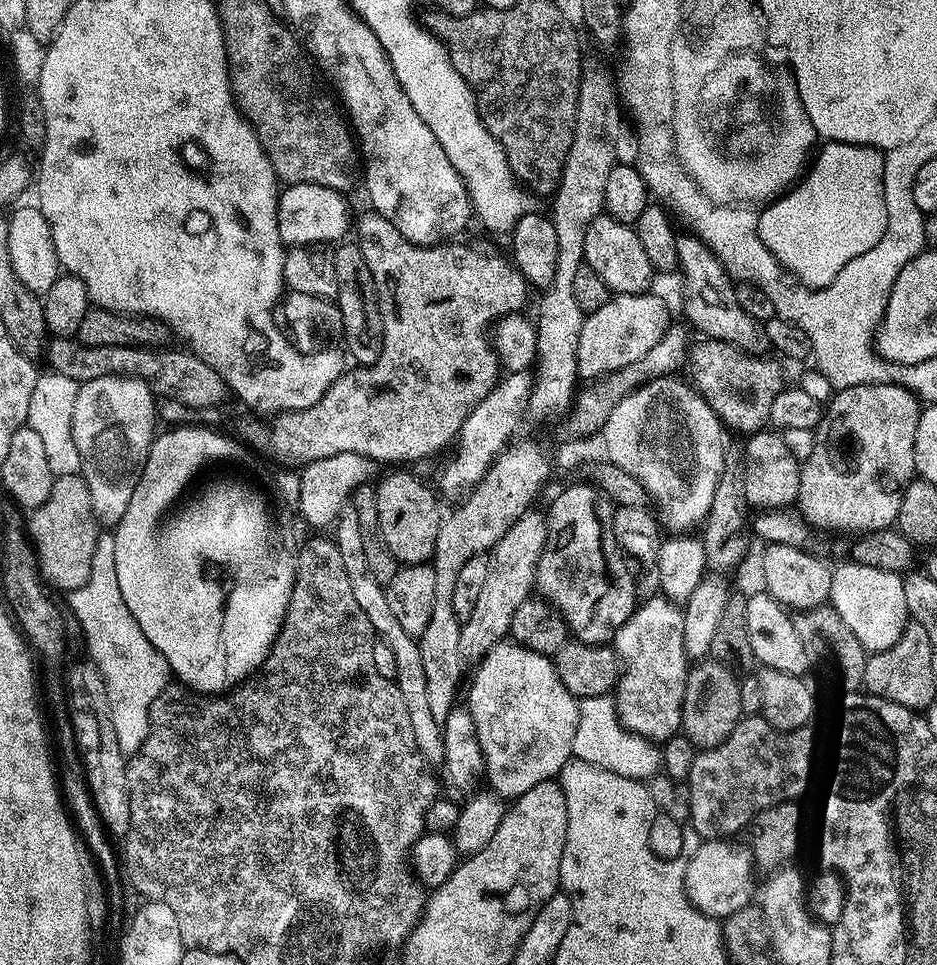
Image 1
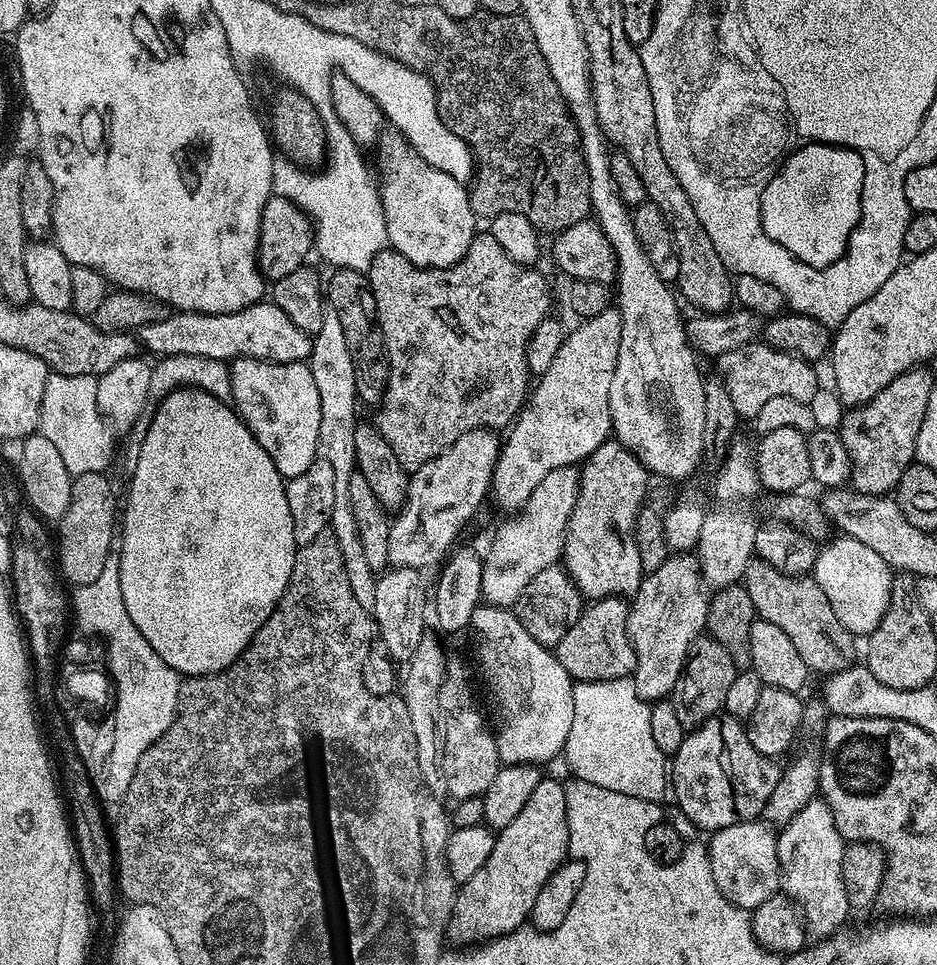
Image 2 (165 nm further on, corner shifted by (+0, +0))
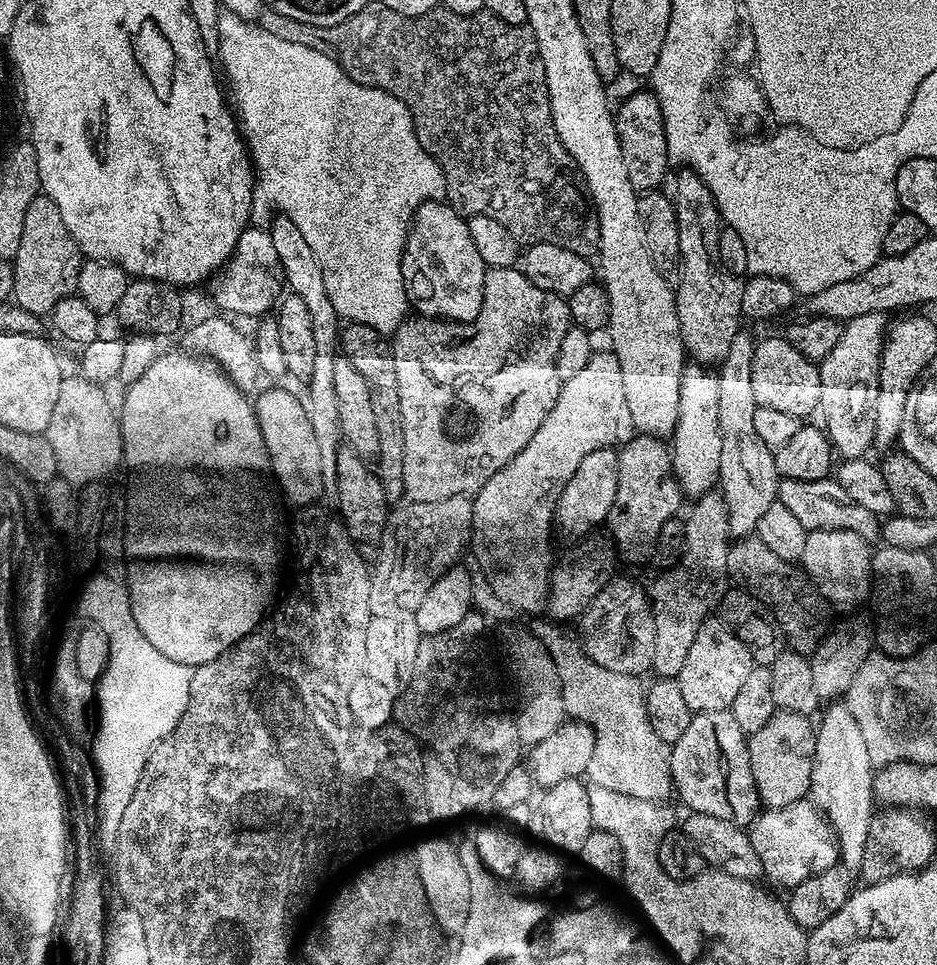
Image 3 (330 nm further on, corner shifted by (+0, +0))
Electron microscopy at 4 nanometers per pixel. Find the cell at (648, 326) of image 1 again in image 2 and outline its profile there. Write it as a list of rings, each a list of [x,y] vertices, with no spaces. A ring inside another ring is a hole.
[[[615,307],[602,310],[602,314],[594,314],[594,318],[589,320],[580,320],[577,328],[567,333],[562,342],[562,350],[558,350],[558,358],[554,358],[554,362],[550,362],[550,370],[546,370],[544,375],[535,381],[534,387],[531,389],[530,397],[520,410],[520,415],[516,417],[514,423],[507,429],[506,439],[503,441],[500,449],[500,456],[496,459],[496,469],[492,471],[492,487],[490,489],[491,499],[496,499],[496,504],[502,511],[508,512],[504,514],[515,514],[523,508],[525,502],[530,498],[530,494],[534,494],[534,486],[538,486],[538,482],[542,482],[542,478],[546,478],[546,474],[550,474],[550,470],[555,468],[570,468],[579,465],[588,459],[590,454],[594,454],[594,450],[598,450],[598,446],[602,446],[604,440],[609,439],[613,435],[612,419],[610,418],[610,382],[614,382],[614,370],[618,362],[618,346],[622,338],[622,318],[619,311]]]

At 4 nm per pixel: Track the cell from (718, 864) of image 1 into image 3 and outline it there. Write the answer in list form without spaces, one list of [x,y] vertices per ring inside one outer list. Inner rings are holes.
[[[807,799],[790,806],[761,811],[747,833],[763,878],[765,876],[770,883],[777,884],[783,890],[790,890],[806,882],[806,878],[826,871],[838,860],[833,833]]]

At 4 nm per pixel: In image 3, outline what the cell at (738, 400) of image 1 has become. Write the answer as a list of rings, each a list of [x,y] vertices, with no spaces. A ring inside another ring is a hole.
[[[783,335],[768,336],[757,343],[754,350],[754,394],[757,405],[774,406],[801,418],[808,418],[820,407],[822,378],[817,361],[806,358]]]

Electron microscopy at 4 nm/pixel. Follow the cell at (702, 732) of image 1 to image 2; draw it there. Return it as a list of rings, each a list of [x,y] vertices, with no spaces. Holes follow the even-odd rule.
[[[701,634],[692,643],[684,663],[684,673],[680,675],[680,681],[676,683],[670,697],[685,730],[699,728],[723,709],[726,693],[730,690],[737,671],[736,663],[730,658],[726,646],[722,646],[722,642],[718,642],[713,636]]]

